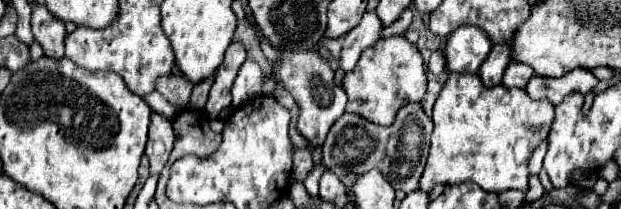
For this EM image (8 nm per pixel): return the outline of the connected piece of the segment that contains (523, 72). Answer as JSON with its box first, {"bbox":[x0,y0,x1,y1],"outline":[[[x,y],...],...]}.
{"bbox":[502,62,534,88],"outline":[[[510,62],[506,72],[504,72],[504,78],[502,78],[502,84],[504,86],[518,86],[518,88],[526,88],[526,84],[530,82],[530,78],[534,76],[534,70],[522,62]]]}

